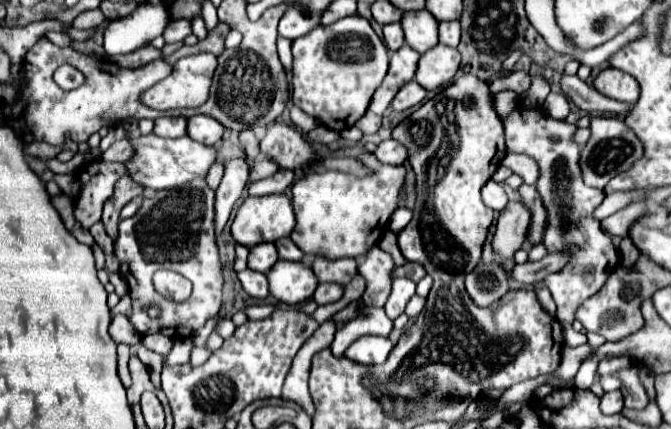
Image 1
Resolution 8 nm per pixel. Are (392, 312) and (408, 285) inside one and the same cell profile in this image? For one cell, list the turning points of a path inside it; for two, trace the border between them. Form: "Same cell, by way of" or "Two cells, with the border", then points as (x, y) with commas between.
Same cell, by way of (397, 297)

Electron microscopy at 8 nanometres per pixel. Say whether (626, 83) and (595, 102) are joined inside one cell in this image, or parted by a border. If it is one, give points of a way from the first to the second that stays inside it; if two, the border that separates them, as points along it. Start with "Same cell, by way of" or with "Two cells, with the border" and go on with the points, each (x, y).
Two cells, with the border (593, 85), (602, 95), (607, 95), (625, 104), (633, 104)

